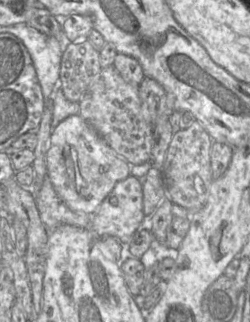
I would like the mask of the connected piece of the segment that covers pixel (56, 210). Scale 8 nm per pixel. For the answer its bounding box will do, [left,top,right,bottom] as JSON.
[35,176,92,235]

